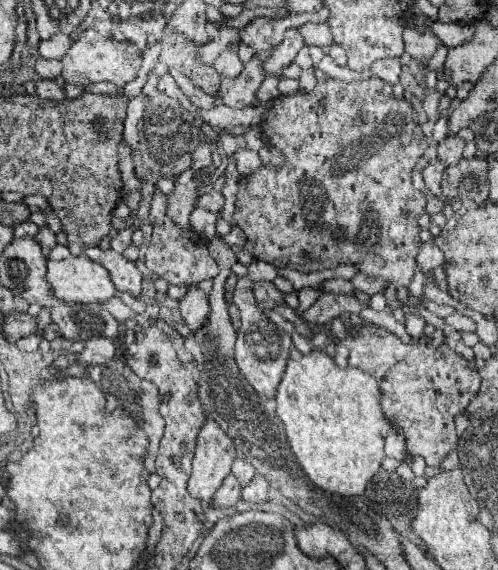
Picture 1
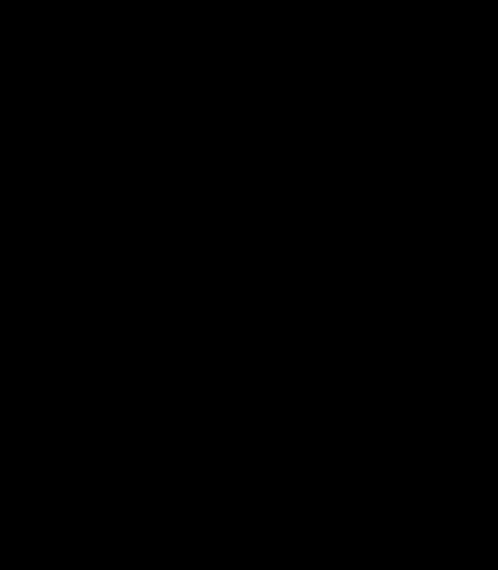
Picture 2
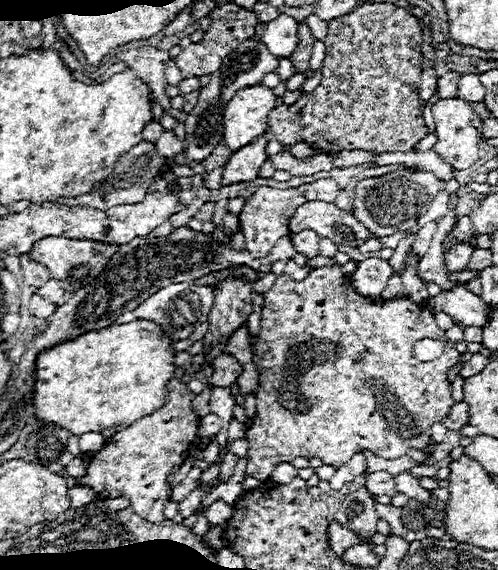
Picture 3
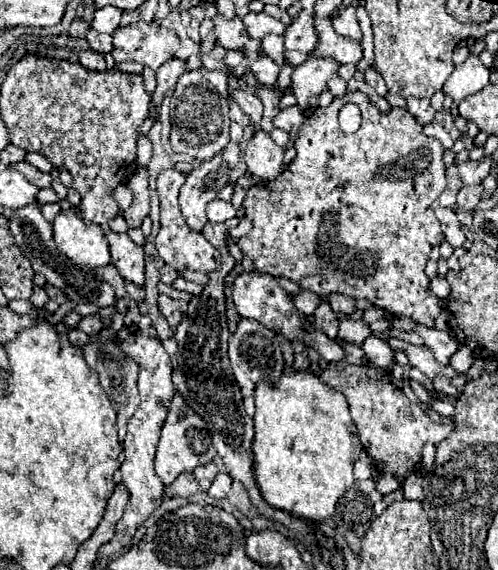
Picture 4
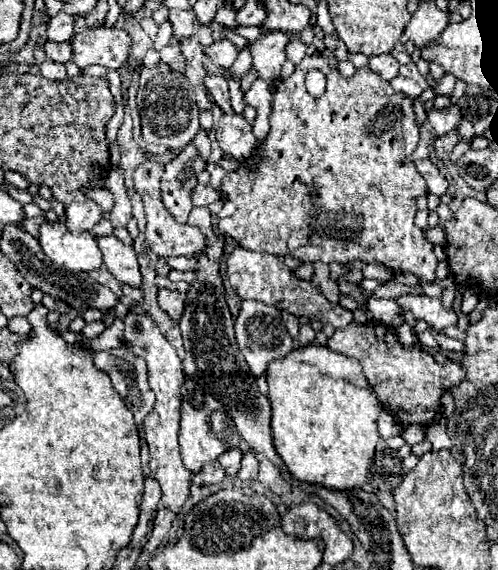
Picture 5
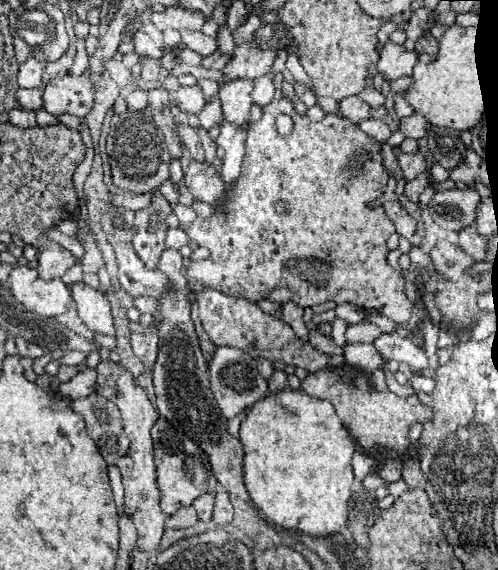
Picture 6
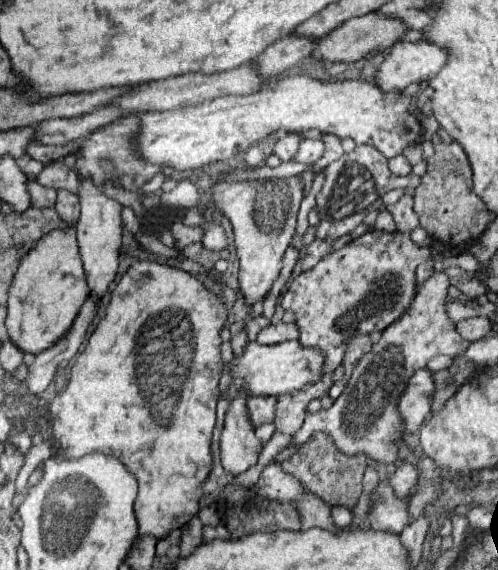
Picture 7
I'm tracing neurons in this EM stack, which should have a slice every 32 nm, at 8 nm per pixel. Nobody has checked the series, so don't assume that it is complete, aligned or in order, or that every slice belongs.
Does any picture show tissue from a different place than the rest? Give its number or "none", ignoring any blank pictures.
7

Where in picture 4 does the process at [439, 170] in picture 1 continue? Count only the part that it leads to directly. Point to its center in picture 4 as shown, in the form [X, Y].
[453, 234]

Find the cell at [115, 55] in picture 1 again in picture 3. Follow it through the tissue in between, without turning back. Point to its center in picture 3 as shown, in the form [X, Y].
[458, 130]

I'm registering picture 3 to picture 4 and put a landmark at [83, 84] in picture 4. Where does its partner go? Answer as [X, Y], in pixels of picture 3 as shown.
[401, 82]

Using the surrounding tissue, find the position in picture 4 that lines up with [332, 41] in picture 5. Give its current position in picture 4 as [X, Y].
[373, 78]

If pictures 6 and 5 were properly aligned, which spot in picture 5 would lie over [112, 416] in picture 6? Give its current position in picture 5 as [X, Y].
[138, 371]

